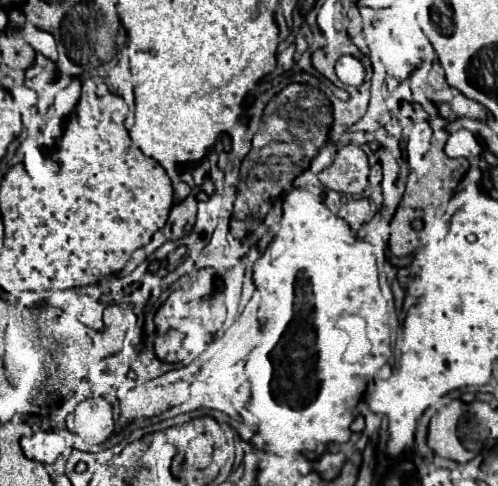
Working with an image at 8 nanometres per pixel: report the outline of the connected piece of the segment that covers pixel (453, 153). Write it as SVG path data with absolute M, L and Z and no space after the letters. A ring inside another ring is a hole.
M458 130L458 132L450 134L444 150L450 158L474 158L480 154L482 144L478 142L478 138L472 132Z

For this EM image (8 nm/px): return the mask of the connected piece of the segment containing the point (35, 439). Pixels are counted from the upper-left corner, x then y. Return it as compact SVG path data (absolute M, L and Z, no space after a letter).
M40 430L30 438L28 436L20 438L20 448L30 460L48 464L54 462L66 450L66 442L58 432Z

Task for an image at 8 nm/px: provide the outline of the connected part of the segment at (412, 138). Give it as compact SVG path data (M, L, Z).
M427 121L414 124L414 128L412 128L408 137L408 146L406 146L406 154L408 154L410 164L414 164L416 158L420 158L428 152L432 134L433 132Z

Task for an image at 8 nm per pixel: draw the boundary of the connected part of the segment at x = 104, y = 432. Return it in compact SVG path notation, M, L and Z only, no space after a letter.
M90 396L84 402L80 402L74 410L74 420L76 434L92 444L106 442L116 430L110 402L98 396Z

